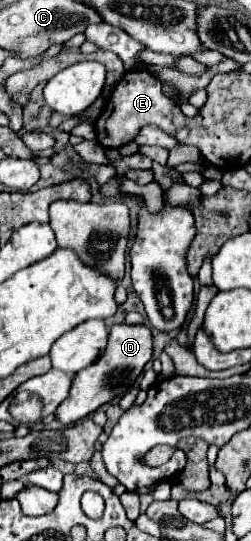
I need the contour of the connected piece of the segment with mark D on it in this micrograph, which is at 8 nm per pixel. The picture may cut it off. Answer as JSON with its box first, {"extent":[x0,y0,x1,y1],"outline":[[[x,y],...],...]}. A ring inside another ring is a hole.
{"extent":[55,325,153,425],"outline":[[[113,325],[109,331],[105,353],[93,365],[75,373],[67,399],[55,409],[57,421],[61,421],[63,425],[73,425],[75,421],[95,413],[101,405],[109,403],[113,397],[125,395],[139,377],[139,373],[143,371],[145,363],[151,359],[151,355],[153,355],[153,341],[151,331],[145,325]]]}

